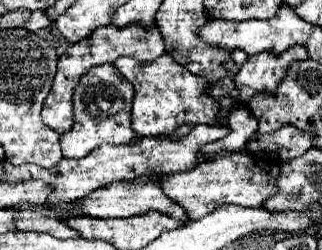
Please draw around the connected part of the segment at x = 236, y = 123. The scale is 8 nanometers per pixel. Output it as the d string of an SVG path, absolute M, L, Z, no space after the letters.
M233 108L233 114L229 114L229 134L221 140L215 140L213 144L207 144L201 148L201 156L217 156L219 152L239 152L247 146L251 136L257 132L257 120L251 116L247 108Z

